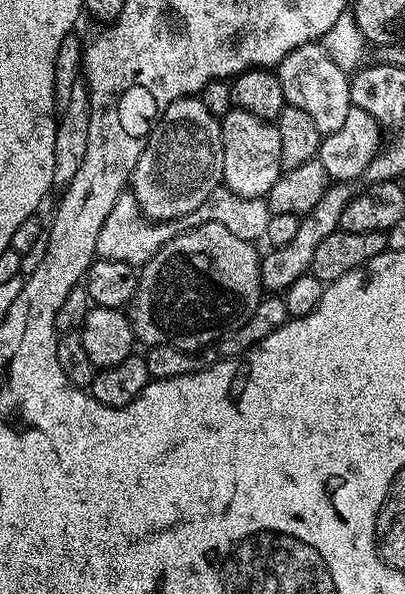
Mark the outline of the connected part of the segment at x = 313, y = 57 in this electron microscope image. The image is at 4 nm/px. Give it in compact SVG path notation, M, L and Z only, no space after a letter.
M313 42L298 46L293 52L286 54L286 58L282 58L282 62L275 69L275 74L282 82L282 94L285 101L291 107L305 112L314 121L314 126L318 126L321 137L326 137L341 129L342 122L346 120L347 112L353 106L350 98L350 76L349 73L338 70L338 65L334 62L334 58L330 58L323 43Z

